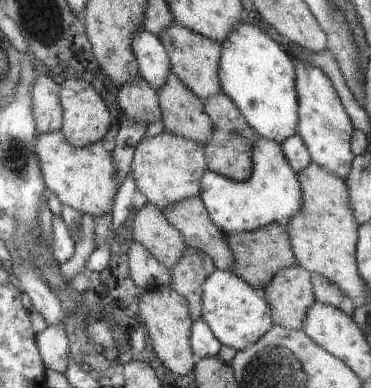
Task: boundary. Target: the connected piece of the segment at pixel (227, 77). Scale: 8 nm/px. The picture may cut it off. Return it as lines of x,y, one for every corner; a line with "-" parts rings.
242,20
241,25
229,35
227,41
223,41
223,51
219,59
219,81
221,91
227,95
243,115
247,124
261,138
268,141
283,143
286,138
296,133
298,123
298,96
295,91
295,68
293,60
286,50
269,37
265,31
251,25
248,20

